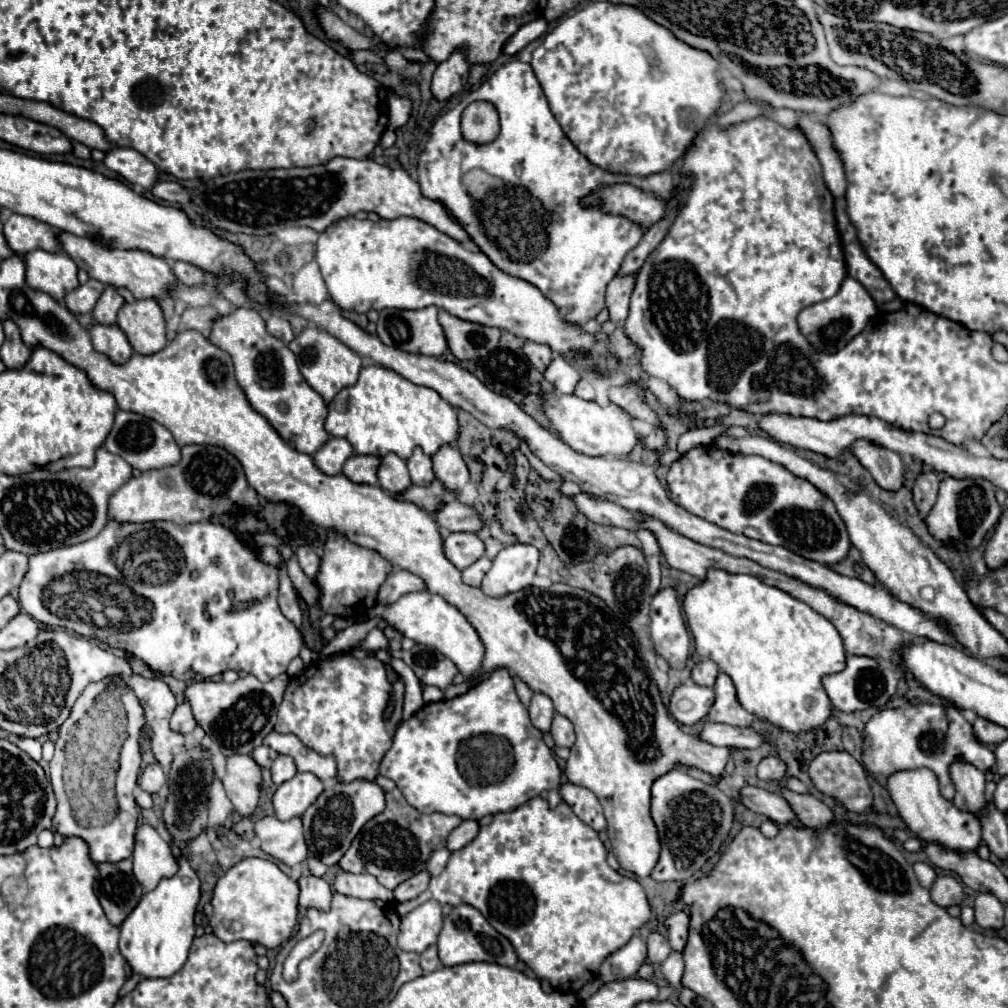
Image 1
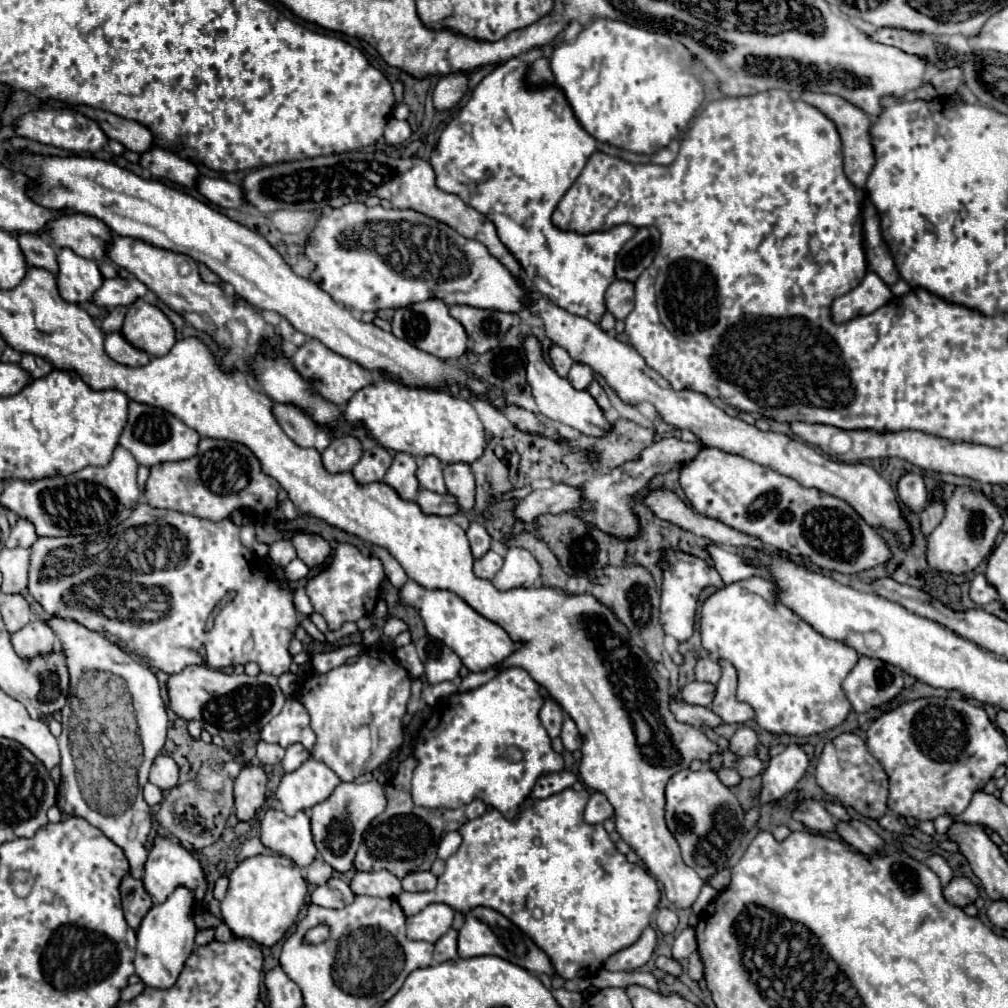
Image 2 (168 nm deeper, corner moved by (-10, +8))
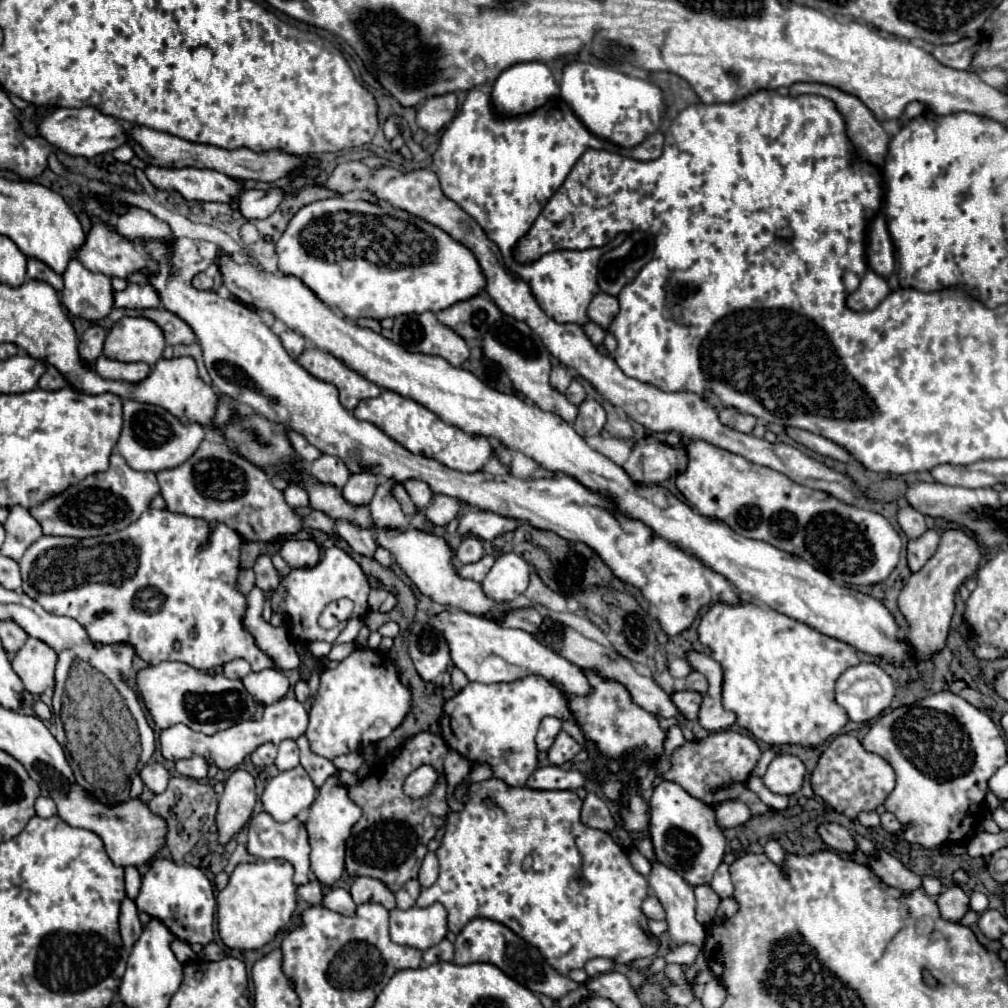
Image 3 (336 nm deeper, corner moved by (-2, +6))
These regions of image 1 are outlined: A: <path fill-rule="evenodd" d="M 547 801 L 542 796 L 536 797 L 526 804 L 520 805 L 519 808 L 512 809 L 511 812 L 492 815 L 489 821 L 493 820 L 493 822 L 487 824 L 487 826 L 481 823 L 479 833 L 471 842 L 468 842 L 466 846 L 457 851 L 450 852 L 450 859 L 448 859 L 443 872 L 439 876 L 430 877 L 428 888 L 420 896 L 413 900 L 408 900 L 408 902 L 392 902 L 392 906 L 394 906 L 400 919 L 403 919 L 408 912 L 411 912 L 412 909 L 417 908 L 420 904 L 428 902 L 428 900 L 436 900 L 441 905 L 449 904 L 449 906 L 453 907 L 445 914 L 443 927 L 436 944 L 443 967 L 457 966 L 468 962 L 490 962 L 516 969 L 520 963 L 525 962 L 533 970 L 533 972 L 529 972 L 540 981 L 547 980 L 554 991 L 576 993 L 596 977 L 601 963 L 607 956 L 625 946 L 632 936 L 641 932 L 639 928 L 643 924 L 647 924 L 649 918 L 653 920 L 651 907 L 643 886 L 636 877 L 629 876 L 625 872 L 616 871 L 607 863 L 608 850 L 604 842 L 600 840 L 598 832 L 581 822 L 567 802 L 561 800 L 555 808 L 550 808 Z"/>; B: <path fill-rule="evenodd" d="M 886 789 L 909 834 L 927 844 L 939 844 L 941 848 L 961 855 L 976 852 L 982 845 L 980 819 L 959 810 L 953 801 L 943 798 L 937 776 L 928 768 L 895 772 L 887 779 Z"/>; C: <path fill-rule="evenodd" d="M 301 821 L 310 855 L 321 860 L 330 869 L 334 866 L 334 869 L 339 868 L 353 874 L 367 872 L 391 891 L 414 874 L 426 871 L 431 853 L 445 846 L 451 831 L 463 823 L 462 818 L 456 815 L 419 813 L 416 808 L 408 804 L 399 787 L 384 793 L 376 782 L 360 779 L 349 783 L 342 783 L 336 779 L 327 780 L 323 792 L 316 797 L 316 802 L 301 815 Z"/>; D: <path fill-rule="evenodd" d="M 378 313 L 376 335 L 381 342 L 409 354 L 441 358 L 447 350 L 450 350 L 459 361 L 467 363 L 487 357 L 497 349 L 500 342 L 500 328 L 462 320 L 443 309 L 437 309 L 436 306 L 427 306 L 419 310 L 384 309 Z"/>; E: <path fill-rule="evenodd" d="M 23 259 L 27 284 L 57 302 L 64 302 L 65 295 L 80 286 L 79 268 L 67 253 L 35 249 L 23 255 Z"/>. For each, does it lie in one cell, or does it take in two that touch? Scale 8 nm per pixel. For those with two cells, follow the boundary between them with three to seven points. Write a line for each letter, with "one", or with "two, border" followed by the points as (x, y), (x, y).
A: two, border (453, 907), (460, 903), (472, 905), (509, 940), (520, 962)
B: one
C: two, border (386, 793), (385, 807), (362, 826), (340, 857), (336, 865), (337, 867)
D: two, border (438, 309), (437, 319), (442, 328), (448, 349)
E: one

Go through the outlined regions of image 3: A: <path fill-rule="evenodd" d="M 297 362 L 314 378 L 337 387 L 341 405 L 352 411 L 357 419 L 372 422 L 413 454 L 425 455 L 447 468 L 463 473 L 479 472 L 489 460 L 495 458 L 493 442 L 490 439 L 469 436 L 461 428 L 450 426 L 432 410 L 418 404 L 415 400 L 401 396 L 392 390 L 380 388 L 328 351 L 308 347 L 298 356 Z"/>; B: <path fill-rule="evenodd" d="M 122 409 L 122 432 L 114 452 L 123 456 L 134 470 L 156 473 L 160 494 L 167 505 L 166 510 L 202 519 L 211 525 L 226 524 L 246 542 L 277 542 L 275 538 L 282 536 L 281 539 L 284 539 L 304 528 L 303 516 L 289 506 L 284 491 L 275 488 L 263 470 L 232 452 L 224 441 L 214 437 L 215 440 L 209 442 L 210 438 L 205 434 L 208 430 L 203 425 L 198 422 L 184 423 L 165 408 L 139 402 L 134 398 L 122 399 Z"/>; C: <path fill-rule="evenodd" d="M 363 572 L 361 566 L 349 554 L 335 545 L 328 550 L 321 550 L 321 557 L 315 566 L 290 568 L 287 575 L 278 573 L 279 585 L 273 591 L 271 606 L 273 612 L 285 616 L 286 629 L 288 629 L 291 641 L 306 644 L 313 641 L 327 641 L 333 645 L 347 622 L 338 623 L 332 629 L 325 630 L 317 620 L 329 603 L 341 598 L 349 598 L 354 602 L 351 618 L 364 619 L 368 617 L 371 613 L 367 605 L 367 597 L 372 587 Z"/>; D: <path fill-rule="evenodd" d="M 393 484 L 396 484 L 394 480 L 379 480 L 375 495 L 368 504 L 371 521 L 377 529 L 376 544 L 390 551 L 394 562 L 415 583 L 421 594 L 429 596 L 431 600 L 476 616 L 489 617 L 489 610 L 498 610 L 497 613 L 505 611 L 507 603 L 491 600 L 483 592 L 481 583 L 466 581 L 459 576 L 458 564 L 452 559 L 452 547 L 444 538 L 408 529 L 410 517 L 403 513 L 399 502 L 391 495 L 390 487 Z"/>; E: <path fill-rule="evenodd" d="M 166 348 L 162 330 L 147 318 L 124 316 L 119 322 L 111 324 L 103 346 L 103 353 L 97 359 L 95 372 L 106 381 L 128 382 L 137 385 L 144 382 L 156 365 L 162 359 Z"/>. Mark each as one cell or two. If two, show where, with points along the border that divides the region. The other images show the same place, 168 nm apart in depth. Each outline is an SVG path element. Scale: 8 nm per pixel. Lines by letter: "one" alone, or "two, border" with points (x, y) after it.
A: two, border (382, 389), (378, 395), (361, 400), (351, 410)
B: two, border (208, 437), (200, 442), (197, 449), (186, 460), (174, 467), (163, 469), (156, 473)
C: one
D: two, border (407, 529), (379, 528), (377, 530)
E: two, border (102, 356), (104, 355), (119, 361), (144, 361), (152, 367)

